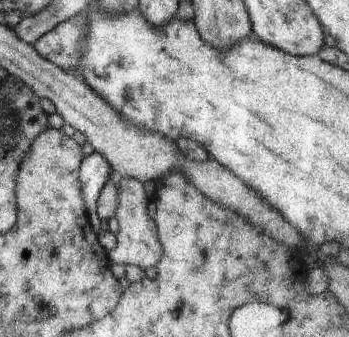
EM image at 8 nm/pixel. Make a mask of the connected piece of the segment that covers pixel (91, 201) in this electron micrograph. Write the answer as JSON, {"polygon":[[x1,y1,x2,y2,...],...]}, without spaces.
{"polygon":[[94,151,81,161,78,179,82,189,82,199,86,215,96,235,100,235,101,219,97,215,97,201,100,191,106,182,113,176,112,169,106,157]]}

